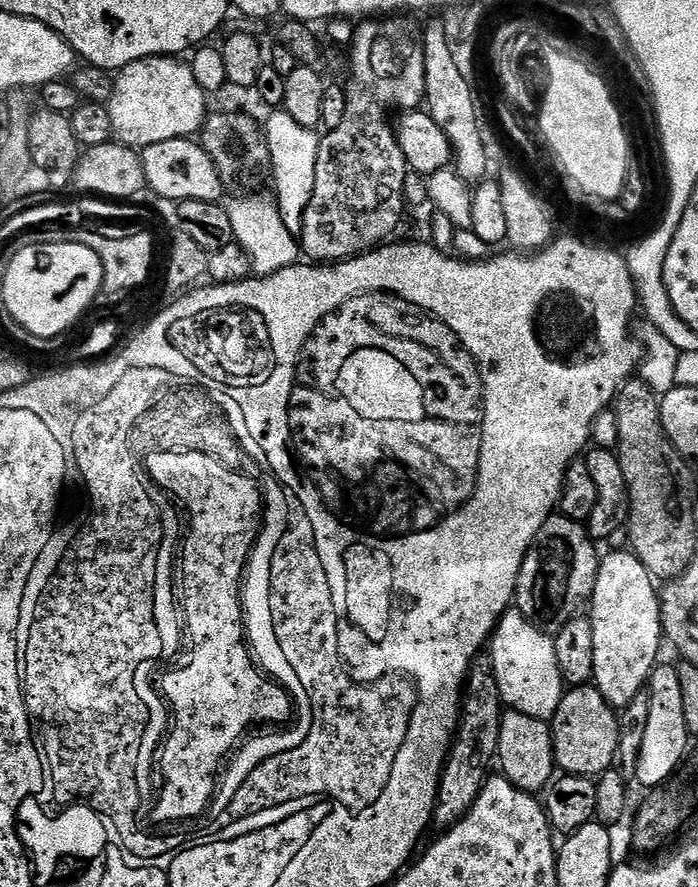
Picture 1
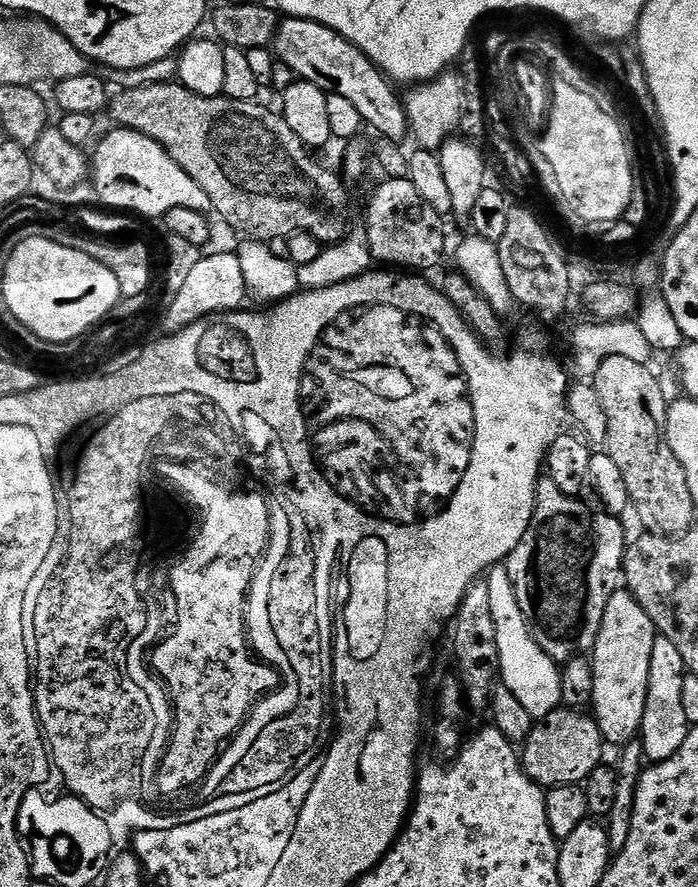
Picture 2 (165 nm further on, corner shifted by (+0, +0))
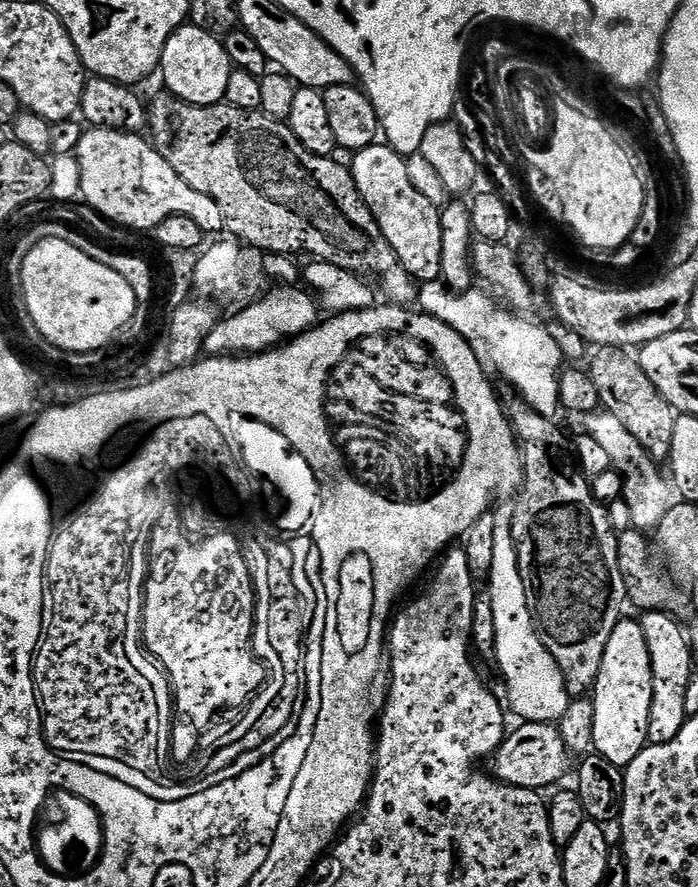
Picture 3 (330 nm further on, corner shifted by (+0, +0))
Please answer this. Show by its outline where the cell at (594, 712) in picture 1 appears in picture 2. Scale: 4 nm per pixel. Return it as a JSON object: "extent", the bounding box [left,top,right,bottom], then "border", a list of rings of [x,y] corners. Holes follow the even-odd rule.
{"extent":[522,706,606,790],"border":[[[561,706],[555,708],[550,714],[539,717],[533,723],[528,739],[522,745],[522,767],[524,773],[545,790],[567,784],[583,785],[591,772],[605,759],[603,758],[604,748],[606,749],[606,741],[600,732],[595,716],[584,710],[573,710]]]}

